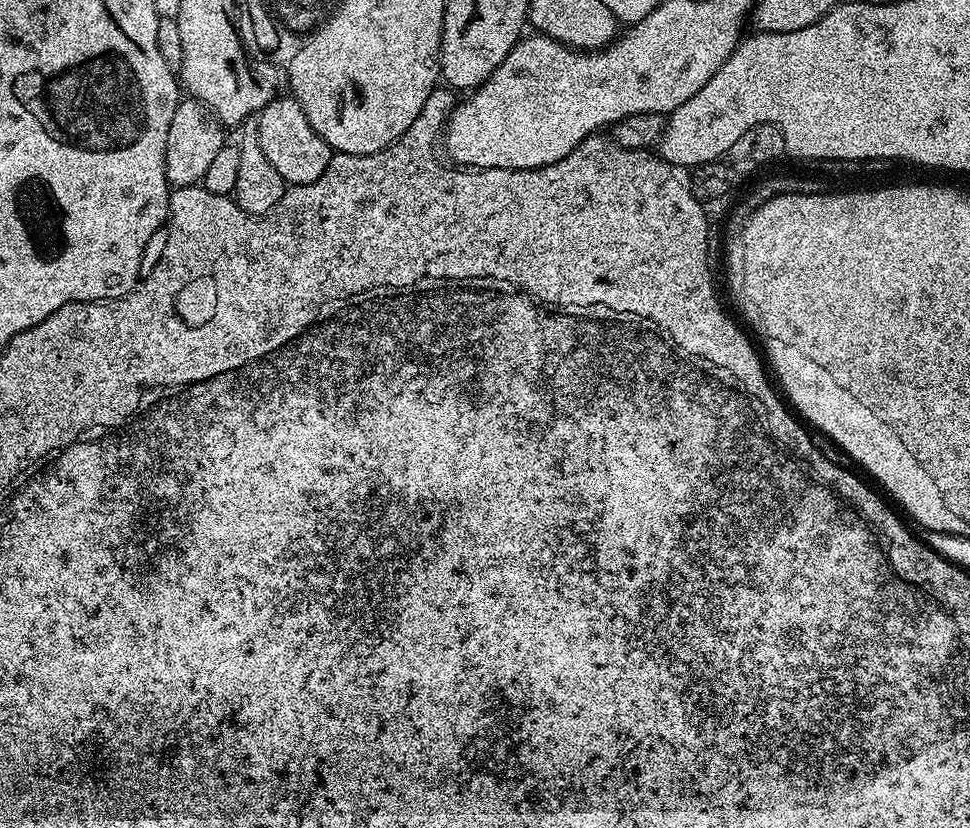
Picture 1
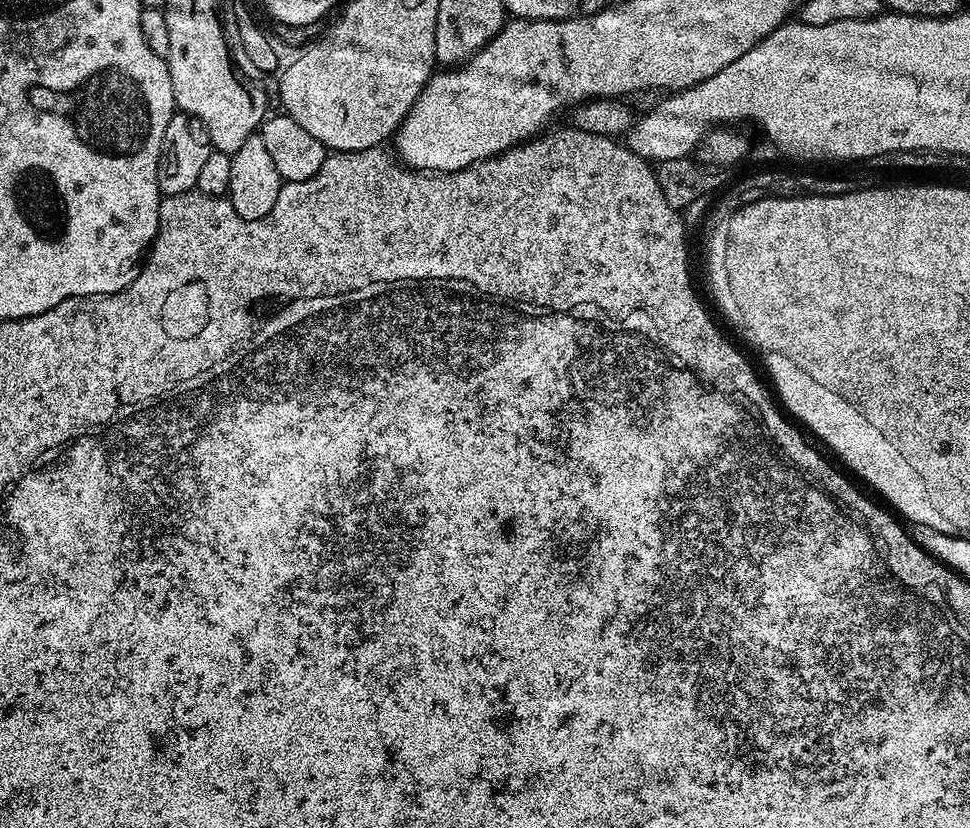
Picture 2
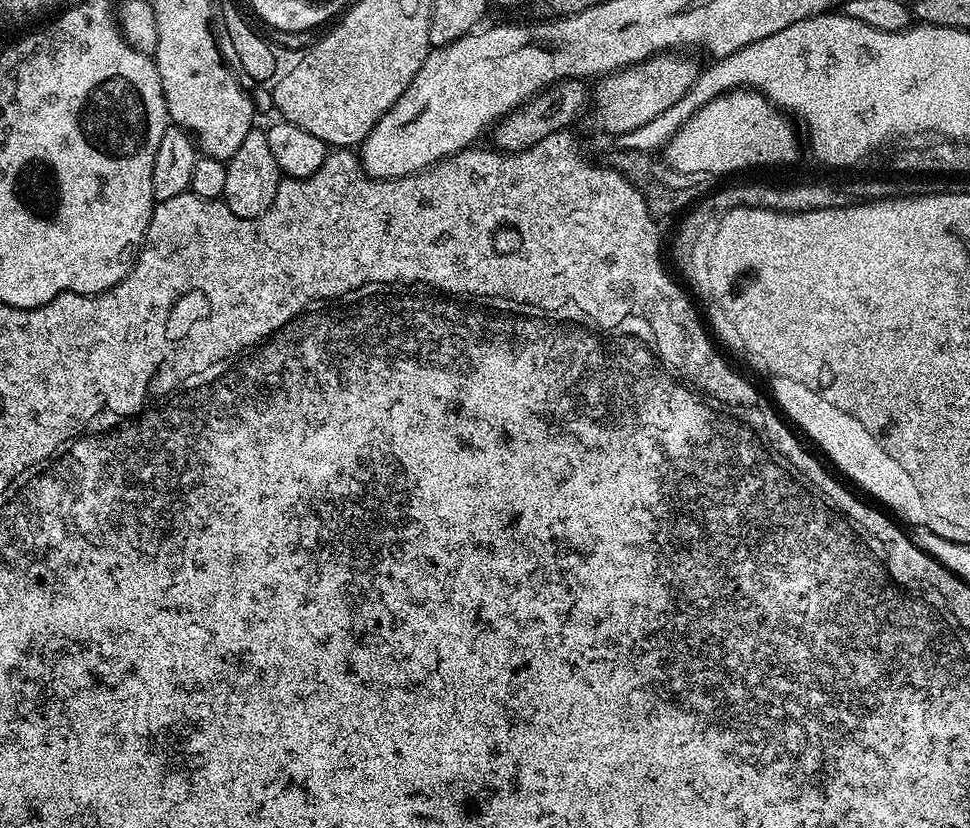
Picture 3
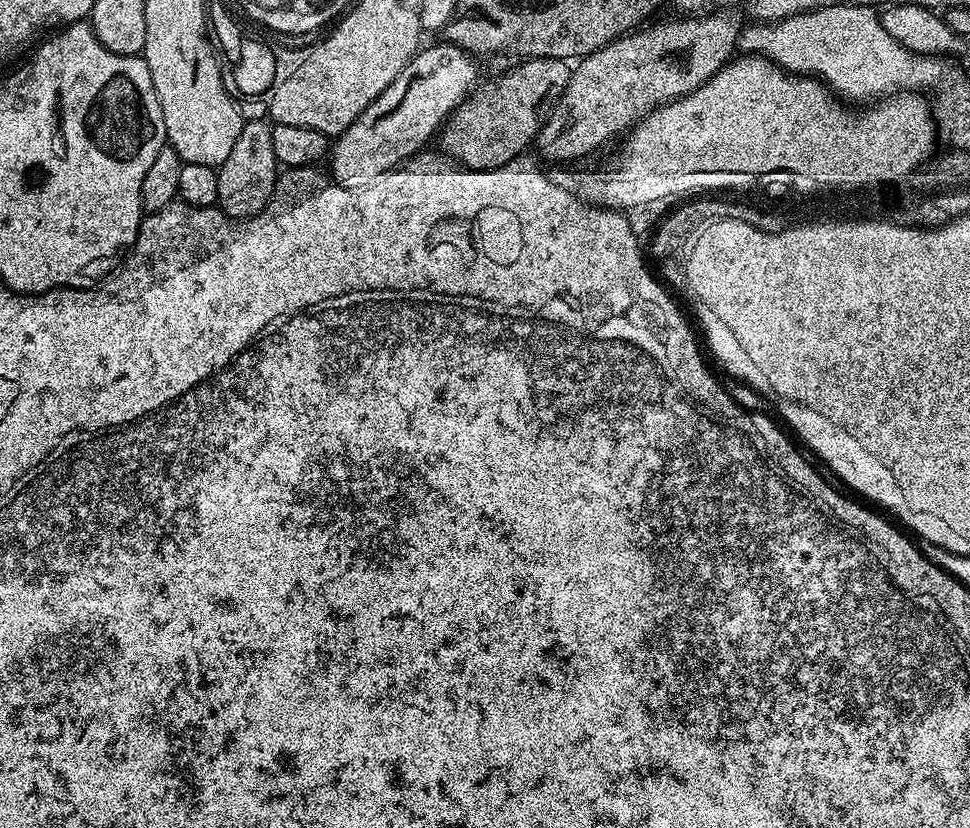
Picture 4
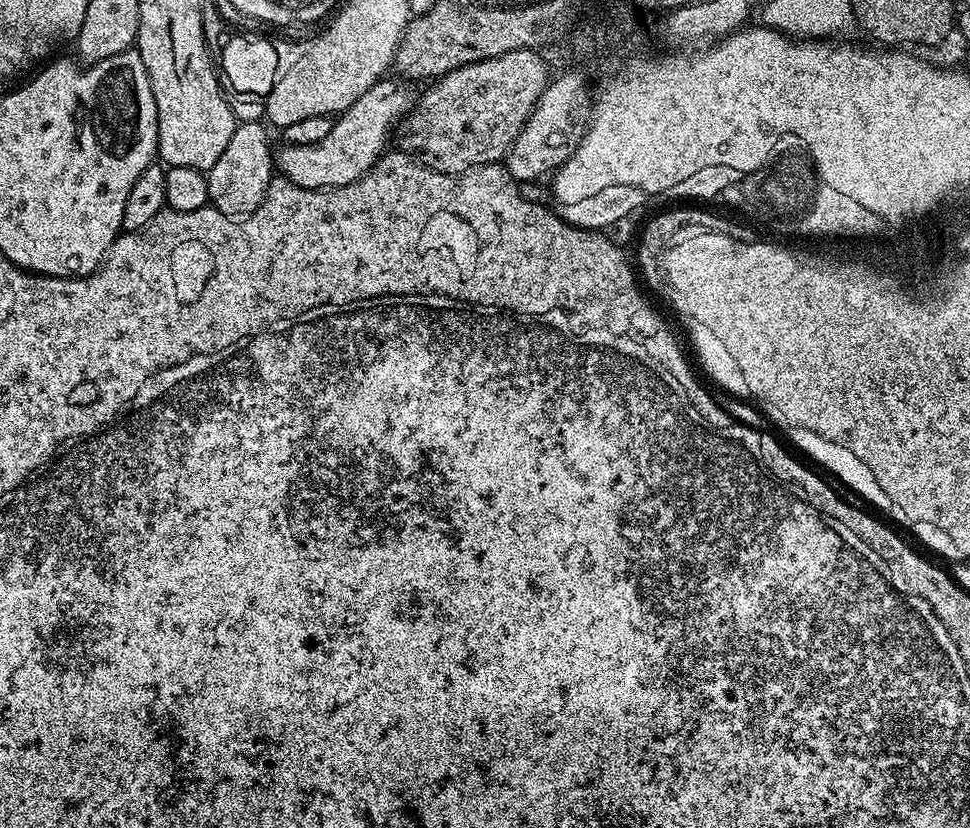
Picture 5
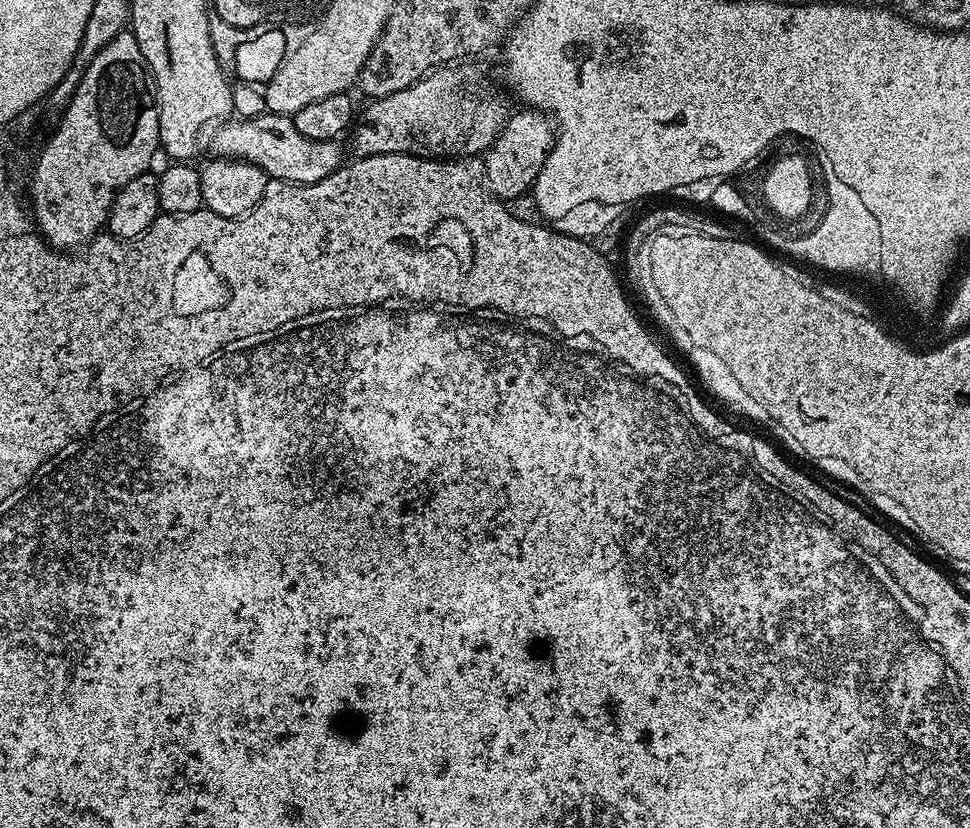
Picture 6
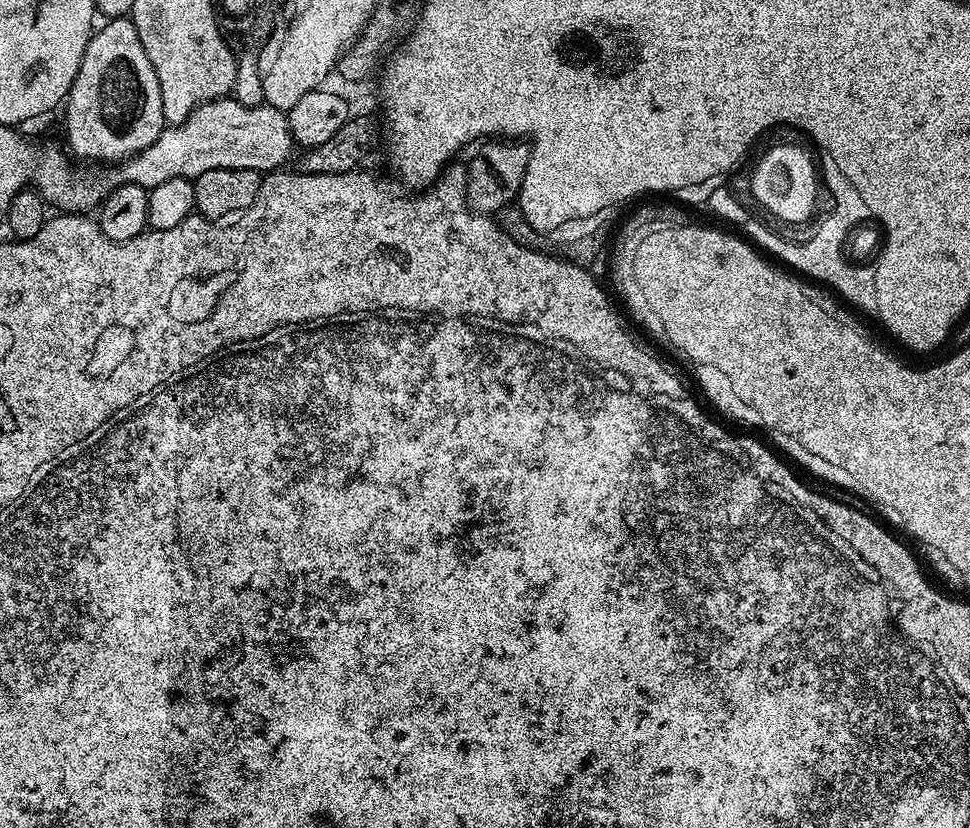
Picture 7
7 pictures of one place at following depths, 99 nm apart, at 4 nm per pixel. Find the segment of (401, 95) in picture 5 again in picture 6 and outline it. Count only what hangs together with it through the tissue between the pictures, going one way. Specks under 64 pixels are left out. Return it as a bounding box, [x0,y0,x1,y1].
[212,111,346,182]

